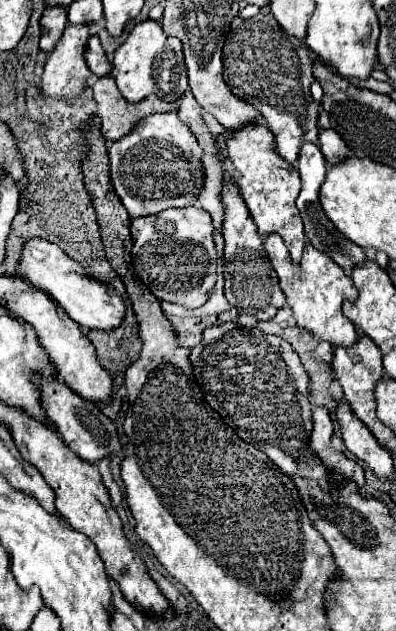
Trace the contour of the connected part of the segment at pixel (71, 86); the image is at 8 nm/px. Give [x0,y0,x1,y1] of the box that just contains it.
[42,24,90,98]

